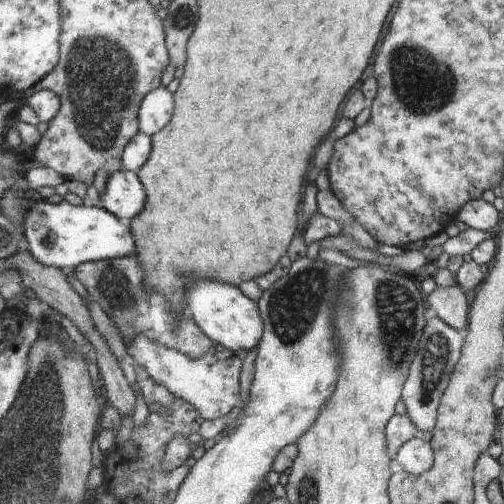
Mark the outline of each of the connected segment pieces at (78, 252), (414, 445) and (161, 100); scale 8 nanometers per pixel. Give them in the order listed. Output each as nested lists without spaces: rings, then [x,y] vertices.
[[[35,196],[23,220],[25,249],[41,265],[75,268],[79,264],[135,254],[133,236],[110,211],[98,205],[72,205],[65,200],[52,203]]]
[[[416,436],[398,449],[395,459],[407,473],[419,475],[432,466],[433,450],[429,442]]]
[[[164,85],[151,90],[139,108],[139,132],[151,137],[160,132],[172,118],[174,97]]]

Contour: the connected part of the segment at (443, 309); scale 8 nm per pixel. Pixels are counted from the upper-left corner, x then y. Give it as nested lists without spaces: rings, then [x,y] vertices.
[[[458,284],[449,287],[437,286],[430,295],[425,296],[425,300],[427,305],[434,308],[440,320],[457,331],[464,332],[469,317],[469,300],[465,293]]]

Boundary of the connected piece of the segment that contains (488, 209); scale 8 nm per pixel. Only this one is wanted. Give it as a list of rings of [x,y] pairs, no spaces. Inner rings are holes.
[[[484,199],[465,202],[457,210],[457,220],[461,220],[469,229],[484,230],[495,234],[502,215],[496,207]]]

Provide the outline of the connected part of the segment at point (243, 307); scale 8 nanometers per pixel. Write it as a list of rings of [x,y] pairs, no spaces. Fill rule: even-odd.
[[[208,279],[185,282],[188,315],[210,337],[214,344],[222,345],[233,353],[250,351],[257,346],[263,333],[263,322],[257,303],[246,297],[239,287]]]

